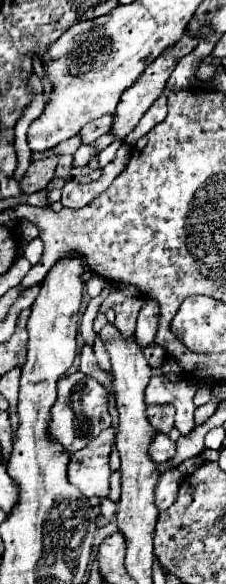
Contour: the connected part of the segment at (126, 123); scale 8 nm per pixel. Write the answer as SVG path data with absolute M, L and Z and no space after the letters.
M184 35L182 41L180 41L180 45L176 45L176 49L168 49L168 53L164 53L164 57L158 57L152 65L148 65L144 77L140 77L140 81L138 81L132 89L128 89L128 93L124 93L124 97L120 99L120 105L116 107L114 125L112 125L112 133L114 133L114 137L116 137L118 141L124 141L126 135L128 135L130 131L134 131L134 127L138 125L138 121L142 119L142 115L144 115L144 113L150 109L150 105L162 95L164 85L166 85L170 73L174 71L178 59L182 59L184 55L188 55L194 47L196 47L196 41L192 41L192 37L188 37L188 35Z

